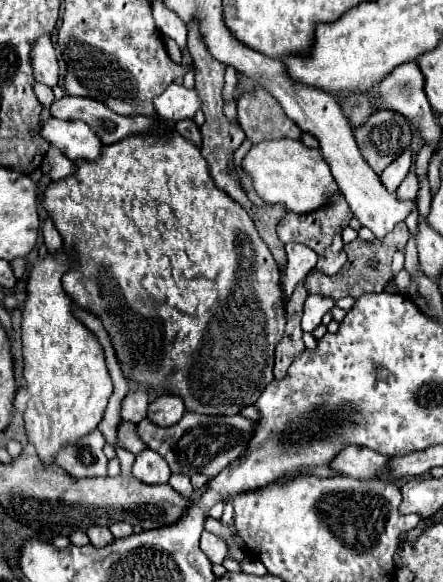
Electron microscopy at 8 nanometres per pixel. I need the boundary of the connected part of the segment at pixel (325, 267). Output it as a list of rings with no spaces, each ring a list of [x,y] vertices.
[[[338,192],[330,198],[328,204],[324,204],[322,208],[310,212],[310,214],[294,214],[288,212],[280,224],[278,224],[278,236],[284,244],[288,242],[300,242],[310,246],[316,254],[318,254],[318,264],[316,270],[320,270],[322,274],[334,276],[340,272],[340,268],[346,264],[346,252],[344,252],[344,242],[342,242],[342,230],[348,226],[352,218],[352,210],[346,202],[346,198]]]

